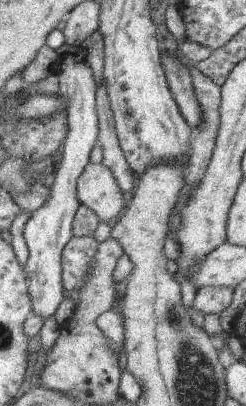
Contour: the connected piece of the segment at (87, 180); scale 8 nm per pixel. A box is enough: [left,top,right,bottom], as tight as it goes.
[78,163,133,227]

